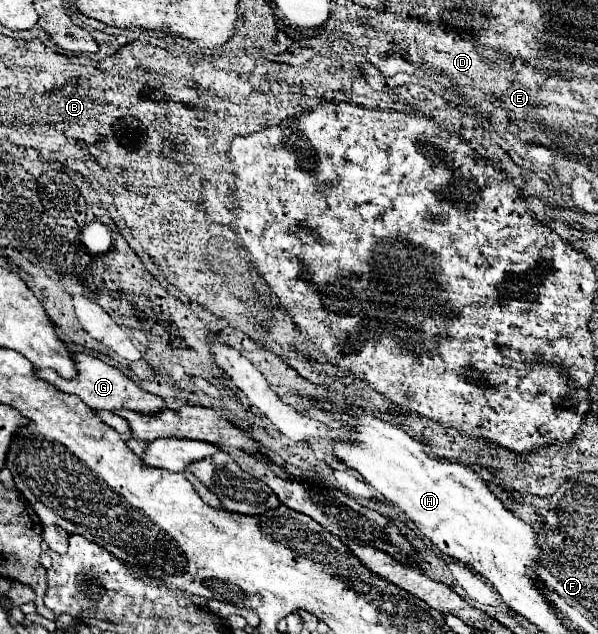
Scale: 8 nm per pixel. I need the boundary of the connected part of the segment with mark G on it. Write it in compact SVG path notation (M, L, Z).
M76 352L72 354L72 360L76 364L78 374L72 380L64 380L60 374L56 374L54 370L36 370L36 376L50 382L54 388L66 392L66 394L74 394L78 396L86 406L90 408L104 408L104 410L120 410L120 408L128 408L128 410L138 410L142 414L154 414L156 410L164 408L164 400L142 390L138 384L134 384L130 378L126 378L118 368L104 364L102 360L90 356L90 354L82 354Z

